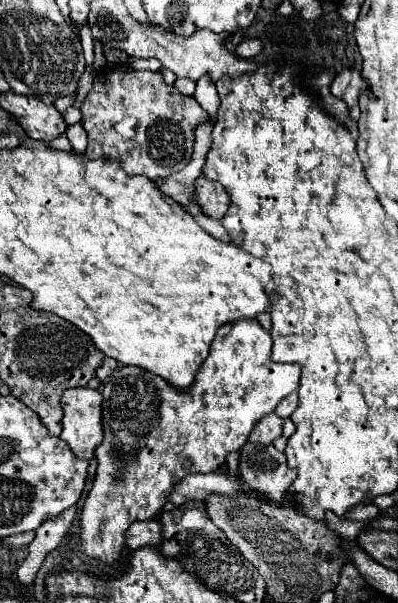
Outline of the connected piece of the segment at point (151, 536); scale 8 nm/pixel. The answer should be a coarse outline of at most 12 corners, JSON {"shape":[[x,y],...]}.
{"shape":[[137,522],[127,530],[127,548],[157,546],[161,522]]}

